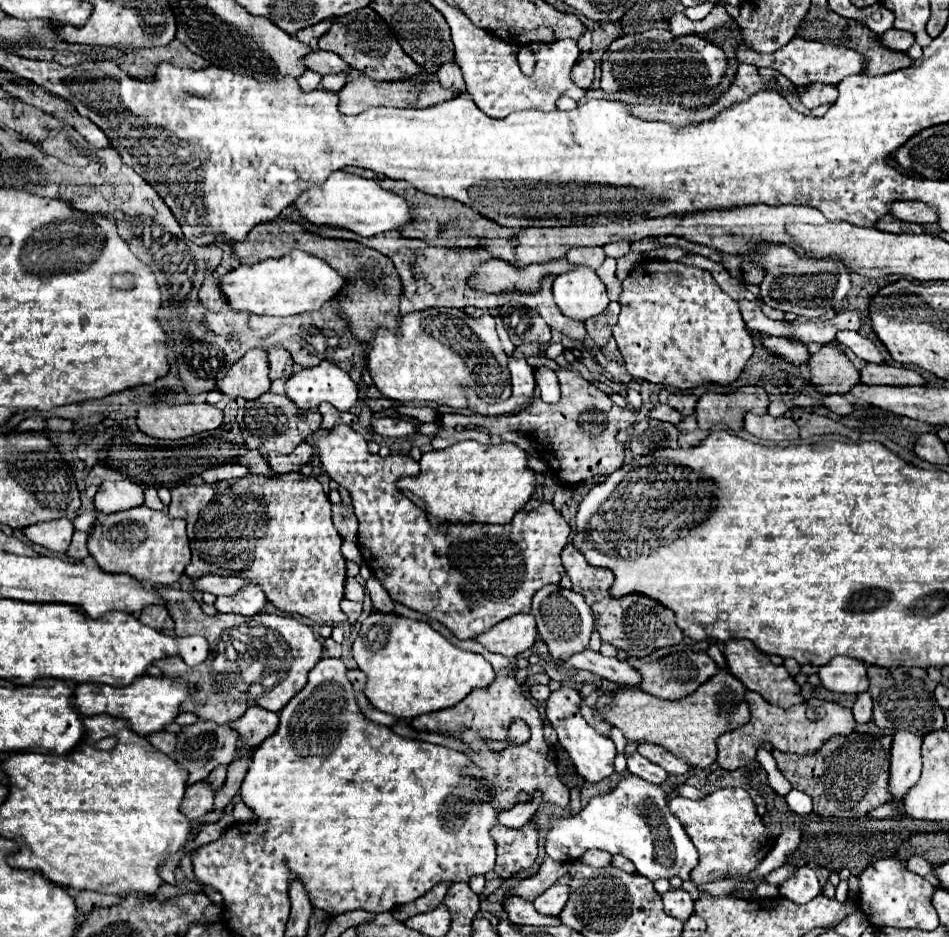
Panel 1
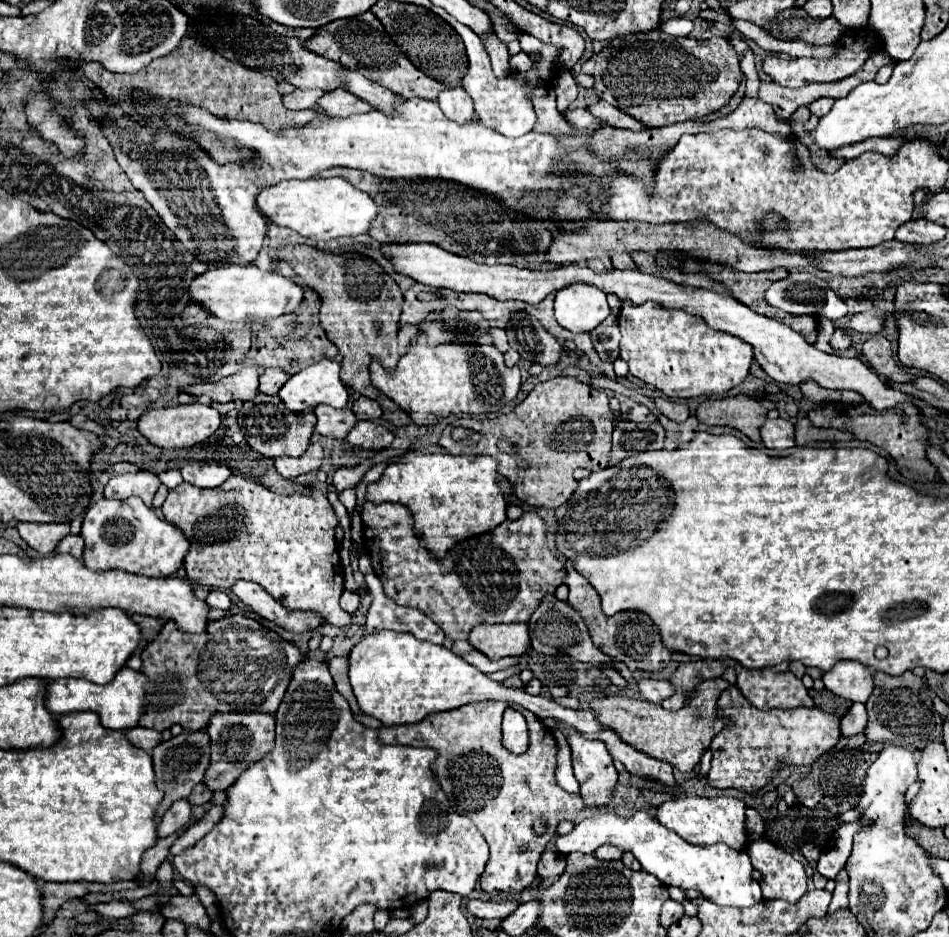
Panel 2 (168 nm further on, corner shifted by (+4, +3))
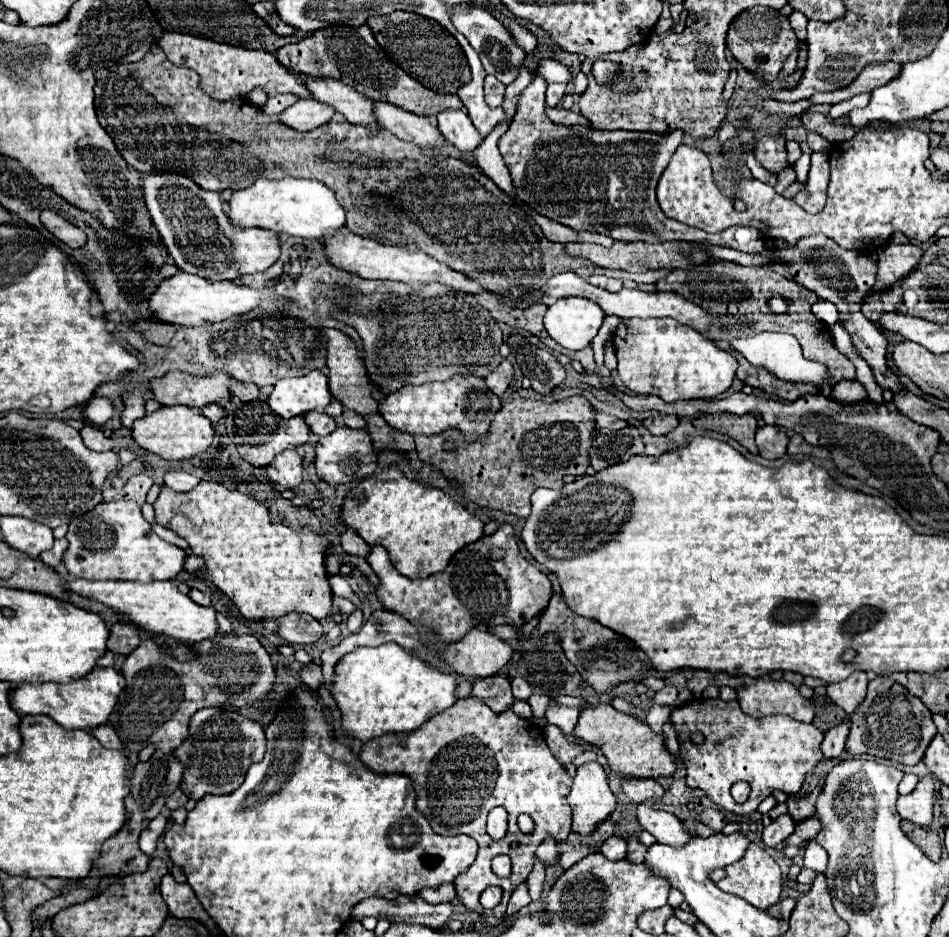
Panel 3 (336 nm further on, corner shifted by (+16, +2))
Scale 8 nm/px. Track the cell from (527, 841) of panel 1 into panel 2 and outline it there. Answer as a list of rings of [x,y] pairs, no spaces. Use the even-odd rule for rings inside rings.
[[[498,700],[472,702],[460,706],[458,710],[430,714],[418,724],[384,726],[378,730],[378,742],[420,746],[438,752],[438,758],[430,766],[436,782],[448,796],[452,808],[458,814],[468,816],[490,846],[490,860],[480,876],[480,886],[484,892],[522,892],[528,888],[536,878],[536,864],[542,850],[556,834],[556,826],[562,820],[574,822],[578,812],[584,808],[584,802],[578,794],[562,790],[556,782],[556,738],[532,712],[522,710],[518,704]],[[506,708],[518,710],[528,722],[530,746],[522,756],[510,754],[500,742],[502,712]],[[470,752],[484,756],[466,756]],[[534,818],[548,820],[550,826],[544,836],[538,836],[532,830]],[[522,844],[528,846],[528,854],[520,854],[518,846]]]

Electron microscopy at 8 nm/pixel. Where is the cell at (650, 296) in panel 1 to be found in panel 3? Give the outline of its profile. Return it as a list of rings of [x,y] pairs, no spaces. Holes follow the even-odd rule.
[[[620,319],[614,335],[612,335],[614,351],[618,357],[618,375],[626,389],[640,395],[658,395],[664,401],[678,399],[714,399],[724,393],[736,375],[738,361],[732,353],[720,349],[714,341],[702,337],[688,325],[682,325],[674,319]]]

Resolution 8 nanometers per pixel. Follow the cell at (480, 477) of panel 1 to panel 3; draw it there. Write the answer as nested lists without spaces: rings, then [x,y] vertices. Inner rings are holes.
[[[394,463],[384,467],[378,475],[366,477],[346,495],[342,505],[342,521],[352,529],[356,529],[368,545],[384,545],[396,569],[406,577],[428,577],[432,573],[444,571],[450,557],[458,549],[478,541],[484,535],[484,523],[480,521],[478,515],[474,515],[464,505],[460,505],[444,489],[406,477]]]

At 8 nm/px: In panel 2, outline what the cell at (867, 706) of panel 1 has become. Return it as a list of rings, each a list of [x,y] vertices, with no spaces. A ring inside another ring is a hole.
[[[852,704],[848,714],[842,718],[842,736],[862,734],[866,728],[866,708],[864,704]]]

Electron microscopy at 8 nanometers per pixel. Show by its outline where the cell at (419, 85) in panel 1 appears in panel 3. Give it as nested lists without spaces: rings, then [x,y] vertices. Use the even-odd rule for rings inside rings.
[[[308,97],[308,99],[296,101],[292,107],[282,111],[278,117],[284,125],[304,133],[304,131],[312,131],[312,129],[324,125],[328,119],[332,119],[334,113],[336,111],[332,107],[328,107],[326,103],[320,103],[312,97]]]

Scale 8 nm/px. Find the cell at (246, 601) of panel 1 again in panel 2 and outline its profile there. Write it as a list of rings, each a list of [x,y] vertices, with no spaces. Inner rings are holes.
[[[210,590],[208,598],[206,598],[206,604],[210,608],[222,608],[222,610],[228,610],[232,606],[230,598],[224,592],[220,592],[220,590]]]

